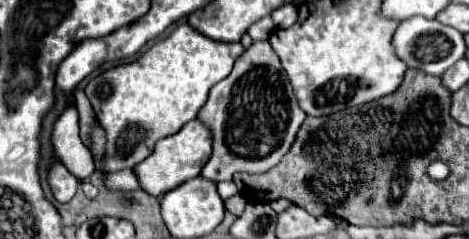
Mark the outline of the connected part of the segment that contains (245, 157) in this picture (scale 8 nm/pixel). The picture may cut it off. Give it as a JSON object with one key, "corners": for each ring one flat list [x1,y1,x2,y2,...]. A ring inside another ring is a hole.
{"corners":[[254,41,242,57,236,59,232,73,216,83,210,89,210,97,202,111,198,113,200,119,212,129,214,135,214,151,210,161,202,169,202,177,212,181,232,181,234,173,264,173,280,163,280,159,288,153,296,139,296,131,300,129,306,113,298,107,298,101,294,97,292,85,288,81,286,71,282,69,282,63,268,41]]}

